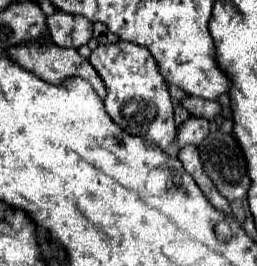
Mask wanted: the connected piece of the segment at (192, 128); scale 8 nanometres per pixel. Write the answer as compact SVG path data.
M191 116L179 126L179 134L177 134L179 148L183 148L187 144L199 146L207 138L207 134L209 134L209 122L205 118Z

